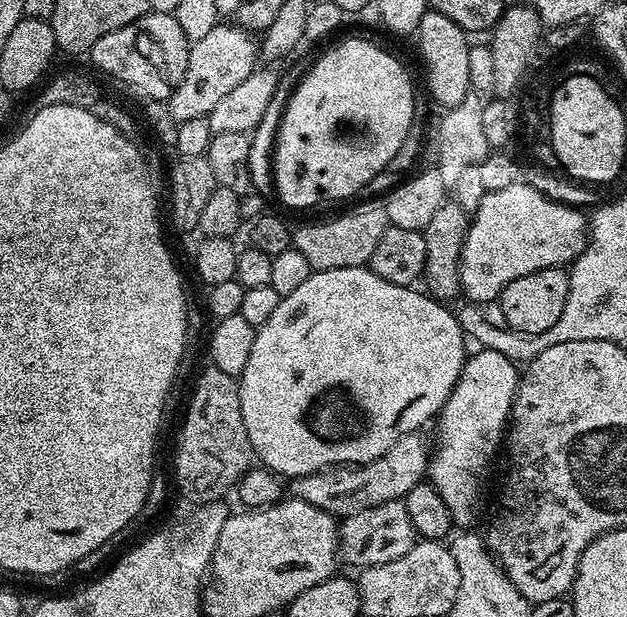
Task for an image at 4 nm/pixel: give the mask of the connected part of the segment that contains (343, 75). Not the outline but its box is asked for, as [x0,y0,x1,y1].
[276,38,417,210]

